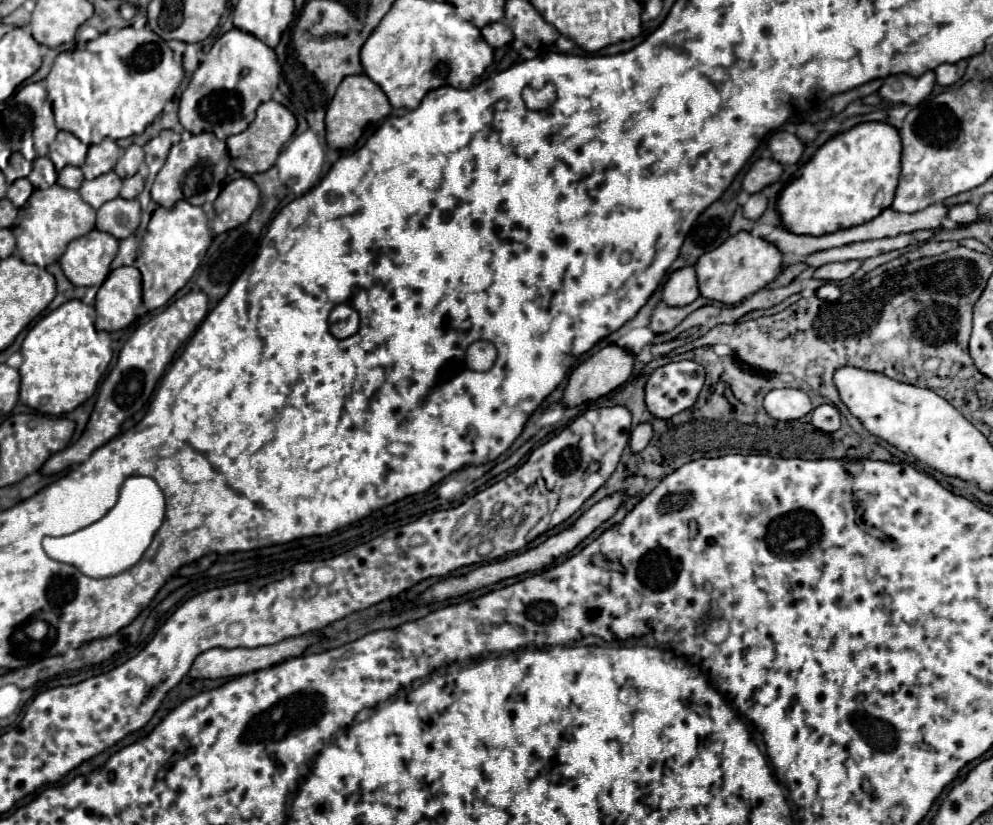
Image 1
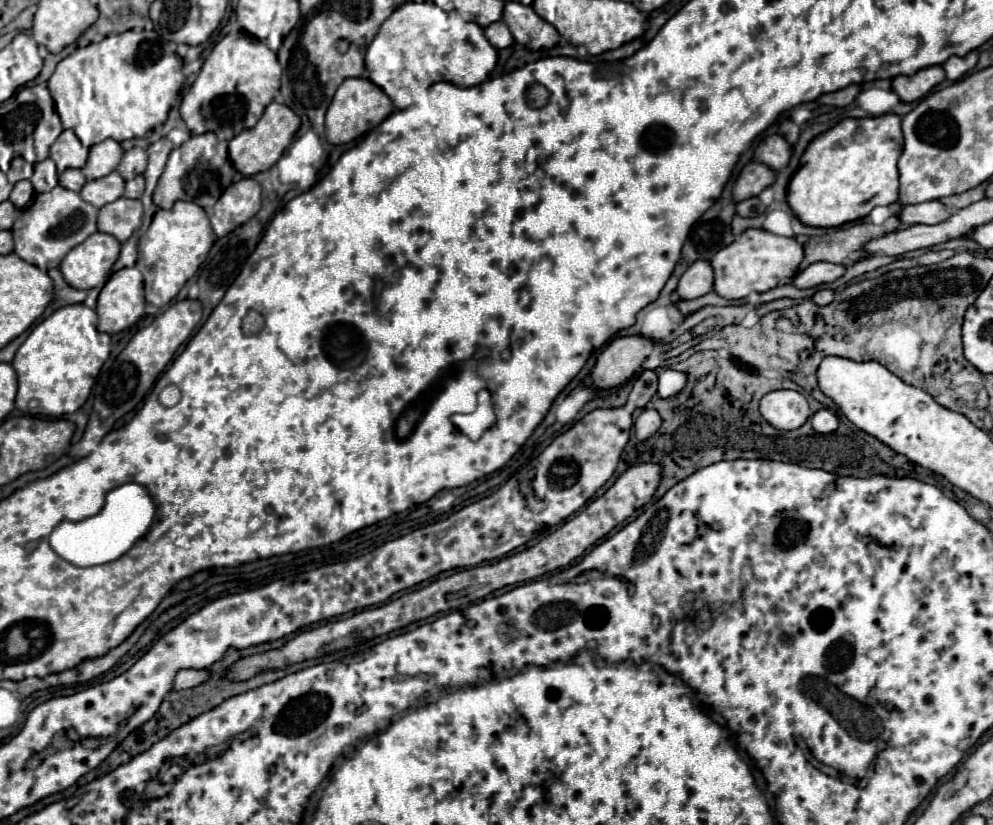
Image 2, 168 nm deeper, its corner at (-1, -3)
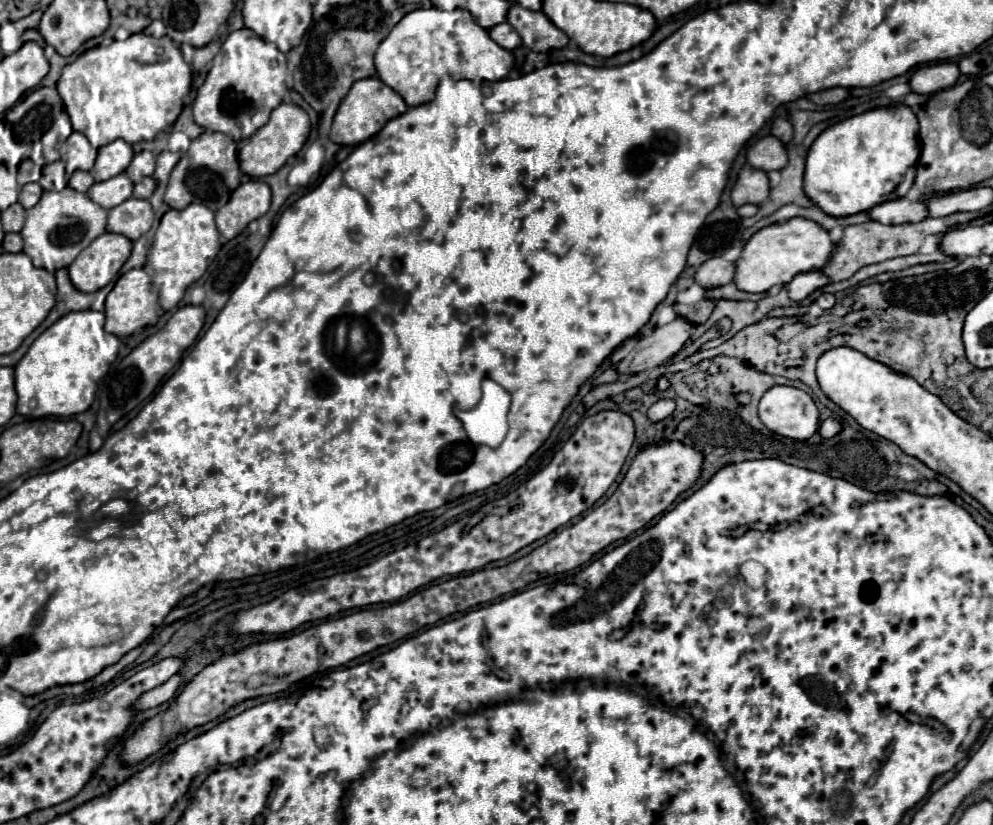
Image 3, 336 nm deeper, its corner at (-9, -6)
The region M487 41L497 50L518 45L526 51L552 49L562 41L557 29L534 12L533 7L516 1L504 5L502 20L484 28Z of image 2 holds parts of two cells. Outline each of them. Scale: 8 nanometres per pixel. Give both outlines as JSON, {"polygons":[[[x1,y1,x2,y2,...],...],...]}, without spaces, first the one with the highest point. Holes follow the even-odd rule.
{"polygons":[[[507,1,504,5,502,20,510,29,515,45,526,51,552,49,562,41,557,29,534,12,533,7,516,1]],[[503,20,496,21,494,24,486,26,484,28,484,34,490,45,497,50,515,45,515,39,512,33,510,33,510,29,507,29,507,25]]]}

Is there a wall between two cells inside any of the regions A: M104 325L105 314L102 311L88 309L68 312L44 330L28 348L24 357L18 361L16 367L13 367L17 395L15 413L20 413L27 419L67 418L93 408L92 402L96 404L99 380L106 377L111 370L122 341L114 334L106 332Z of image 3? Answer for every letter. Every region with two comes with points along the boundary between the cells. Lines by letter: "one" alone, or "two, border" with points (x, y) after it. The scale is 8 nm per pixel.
A: one

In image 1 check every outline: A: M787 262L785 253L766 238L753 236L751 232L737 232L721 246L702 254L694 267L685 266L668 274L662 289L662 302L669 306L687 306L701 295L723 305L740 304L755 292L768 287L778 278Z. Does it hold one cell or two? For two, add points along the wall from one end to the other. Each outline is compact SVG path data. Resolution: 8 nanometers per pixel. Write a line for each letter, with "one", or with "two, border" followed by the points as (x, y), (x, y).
A: two, border (694, 266), (697, 280), (700, 294)

